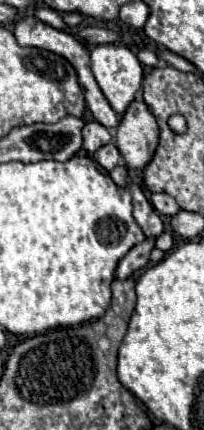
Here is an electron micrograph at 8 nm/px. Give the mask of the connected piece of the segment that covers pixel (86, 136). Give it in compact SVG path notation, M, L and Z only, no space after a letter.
M89 121L85 127L83 127L83 149L89 151L89 153L95 153L97 149L101 149L103 145L111 143L111 135L109 131L99 125L97 121Z

